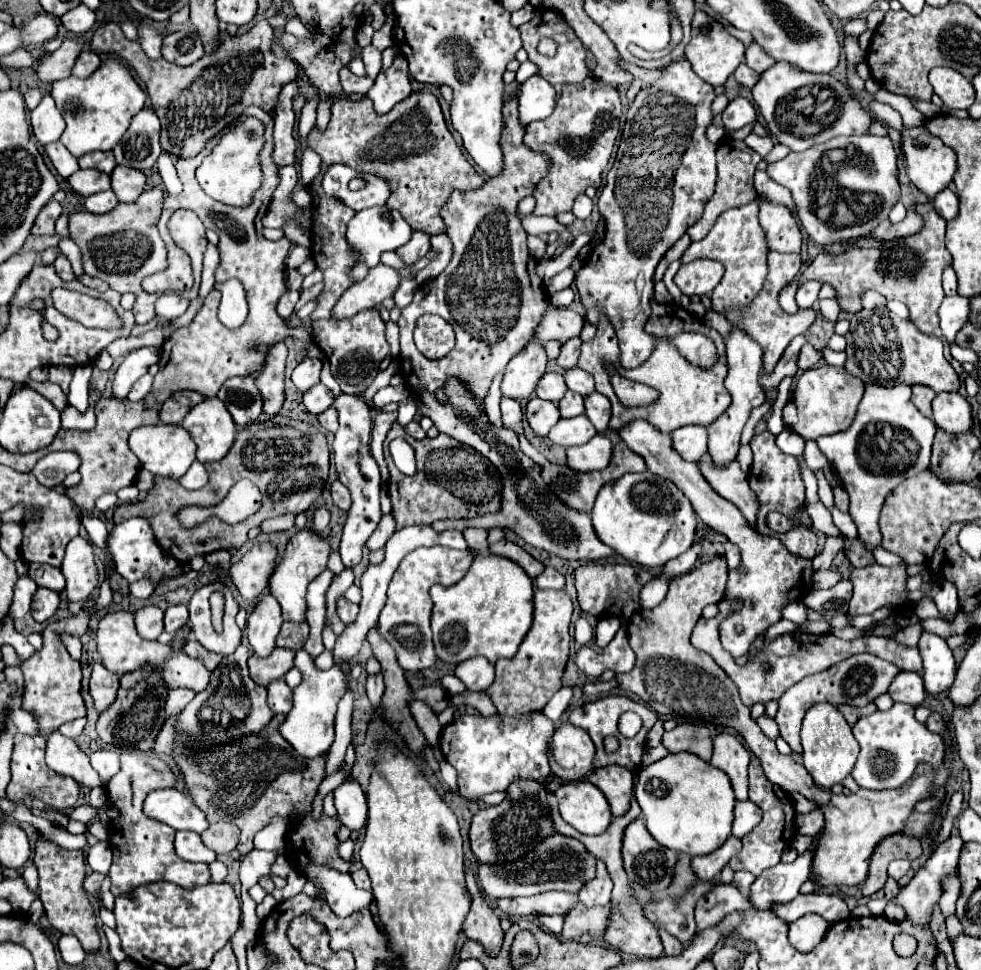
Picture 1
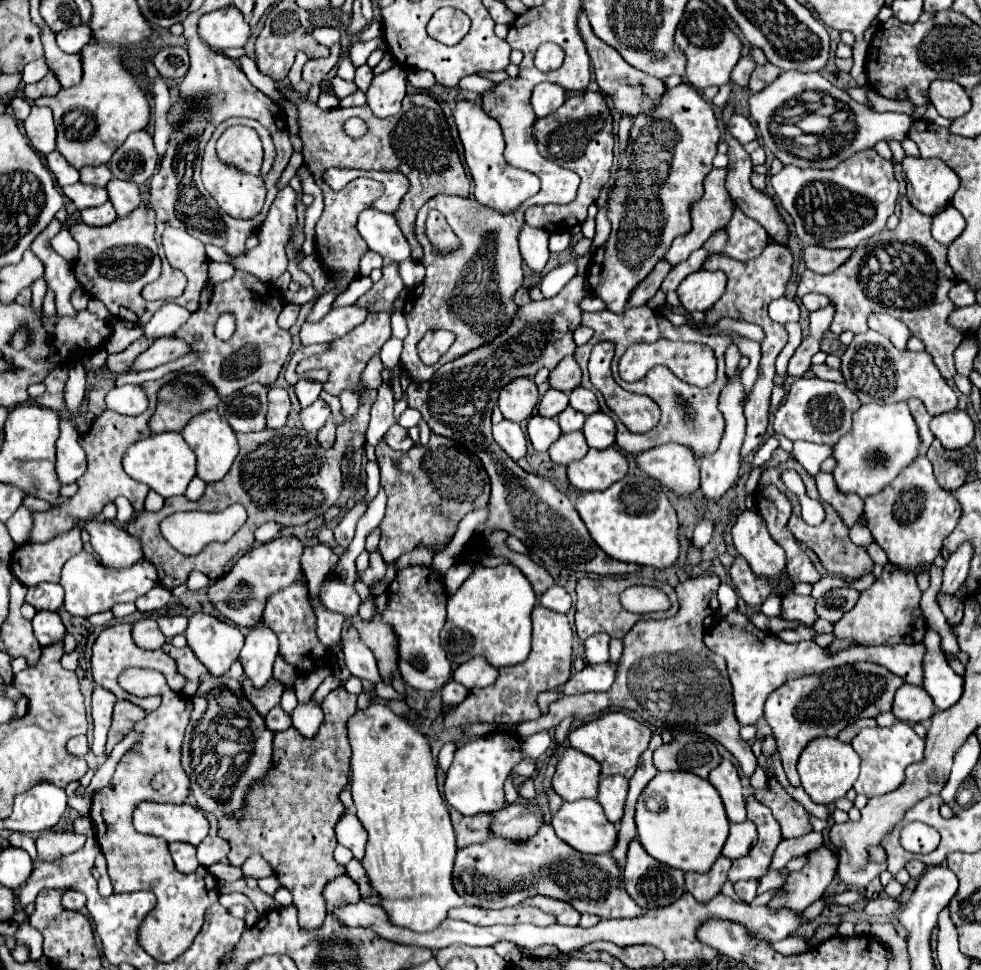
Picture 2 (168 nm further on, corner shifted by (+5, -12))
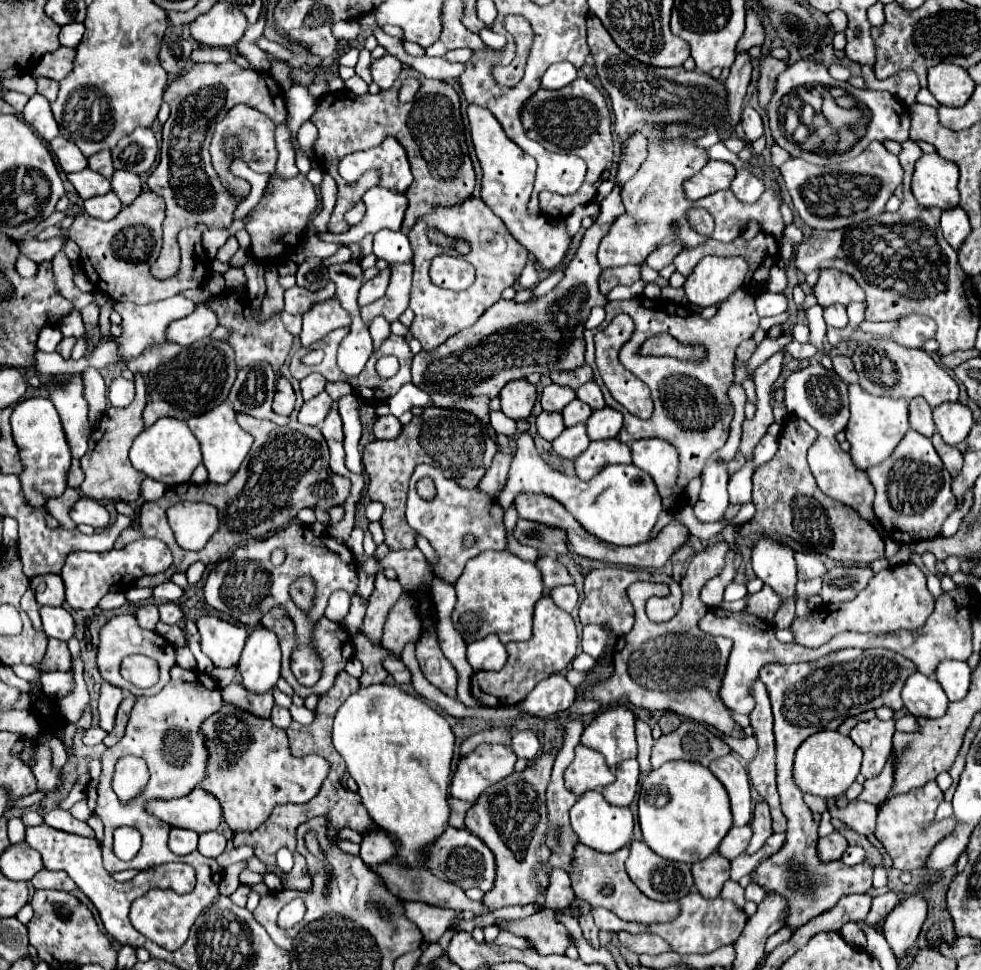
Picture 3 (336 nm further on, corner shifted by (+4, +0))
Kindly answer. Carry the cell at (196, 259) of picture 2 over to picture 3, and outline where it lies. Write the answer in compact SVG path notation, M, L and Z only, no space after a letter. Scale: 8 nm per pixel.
M142 192L130 206L124 206L120 214L108 222L80 214L68 228L70 238L80 246L80 264L84 268L84 274L100 292L110 296L114 302L150 304L176 296L190 288L202 288L204 276L208 276L210 270L210 262L202 250L202 233L198 228L182 228L178 232L181 263L174 278L152 278L150 264L158 258L162 246L162 218L164 200L154 192Z

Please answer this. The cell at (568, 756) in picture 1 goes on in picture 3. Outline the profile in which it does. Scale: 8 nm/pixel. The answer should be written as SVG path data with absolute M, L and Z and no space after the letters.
M578 744L576 756L574 756L572 764L566 768L564 778L566 778L566 788L572 794L580 796L588 790L604 788L606 784L610 784L614 780L614 774L602 760L600 752L594 752L592 748Z

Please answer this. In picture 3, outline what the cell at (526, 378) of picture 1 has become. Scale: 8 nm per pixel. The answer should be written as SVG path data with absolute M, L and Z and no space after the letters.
M526 378L520 380L510 380L500 394L500 404L502 404L502 412L514 420L520 420L524 416L530 414L530 410L534 408L538 400L538 392L536 386L530 384Z

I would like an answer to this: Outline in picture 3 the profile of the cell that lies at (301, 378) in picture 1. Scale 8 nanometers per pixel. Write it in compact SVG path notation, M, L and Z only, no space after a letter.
M312 372L310 376L306 376L306 378L300 380L300 390L302 390L304 400L310 400L316 394L320 394L324 390L324 386L326 386L326 378L318 376L318 372Z

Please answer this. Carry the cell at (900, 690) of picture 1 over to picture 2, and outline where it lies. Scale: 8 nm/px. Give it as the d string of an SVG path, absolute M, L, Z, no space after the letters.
M903 684L897 690L895 702L893 702L893 714L907 722L907 724L915 724L915 722L927 722L931 720L935 712L935 704L931 700L931 696L923 690L923 686L913 686L913 684Z

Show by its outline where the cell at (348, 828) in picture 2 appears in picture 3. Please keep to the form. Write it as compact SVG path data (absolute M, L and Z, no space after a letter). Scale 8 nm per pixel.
M382 830L378 832L362 832L360 842L360 858L368 866L376 866L380 862L390 862L394 858L394 842Z

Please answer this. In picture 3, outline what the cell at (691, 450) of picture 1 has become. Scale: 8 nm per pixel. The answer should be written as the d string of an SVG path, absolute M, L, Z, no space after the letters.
M662 438L636 440L630 448L632 448L634 464L654 478L658 492L662 496L664 510L672 512L672 508L680 502L676 496L678 450Z

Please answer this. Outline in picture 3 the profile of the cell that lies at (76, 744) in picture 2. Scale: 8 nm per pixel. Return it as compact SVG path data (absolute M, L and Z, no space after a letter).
M88 728L84 732L84 736L82 736L82 742L86 746L96 746L96 744L100 744L104 740L104 736L106 736L106 732L102 728Z

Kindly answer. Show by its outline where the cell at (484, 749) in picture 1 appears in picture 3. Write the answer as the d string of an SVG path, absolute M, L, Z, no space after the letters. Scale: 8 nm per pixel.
M484 742L470 754L458 758L450 784L450 796L474 802L486 788L490 788L490 784L514 774L514 764L516 754L510 746Z

